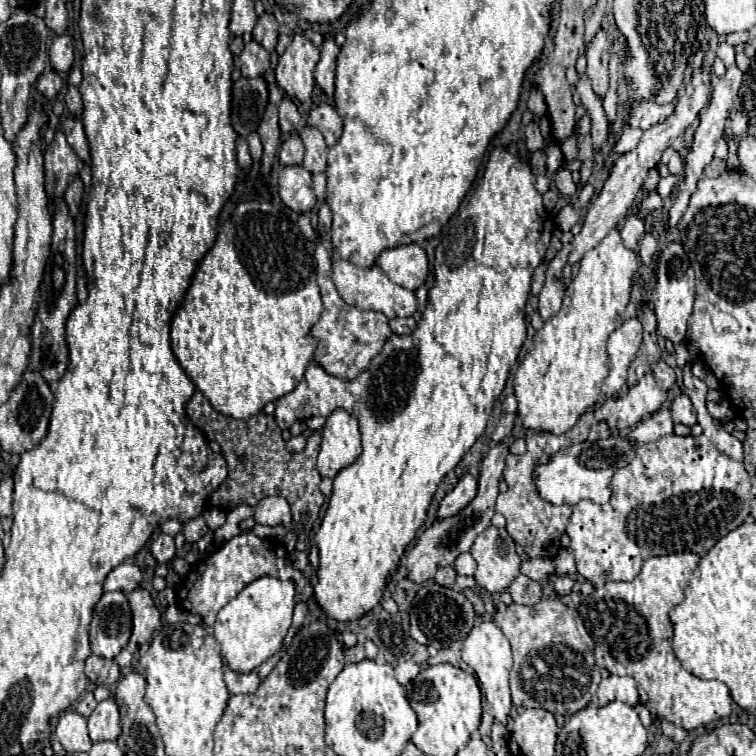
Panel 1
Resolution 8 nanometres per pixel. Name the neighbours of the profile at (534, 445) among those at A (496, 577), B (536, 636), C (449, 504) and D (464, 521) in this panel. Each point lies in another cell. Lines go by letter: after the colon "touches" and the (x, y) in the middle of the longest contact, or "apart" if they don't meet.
A: touches (510, 535)
B: apart
C: apart
D: touches (495, 503)

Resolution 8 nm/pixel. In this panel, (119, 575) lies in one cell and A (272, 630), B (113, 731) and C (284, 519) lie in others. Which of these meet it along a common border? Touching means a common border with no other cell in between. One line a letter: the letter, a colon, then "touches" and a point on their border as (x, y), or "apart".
A: apart
B: apart
C: apart

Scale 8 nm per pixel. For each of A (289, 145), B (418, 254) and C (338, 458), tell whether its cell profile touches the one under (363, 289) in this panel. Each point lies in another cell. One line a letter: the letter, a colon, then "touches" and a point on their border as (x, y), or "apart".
A: apart
B: touches (392, 280)
C: apart

